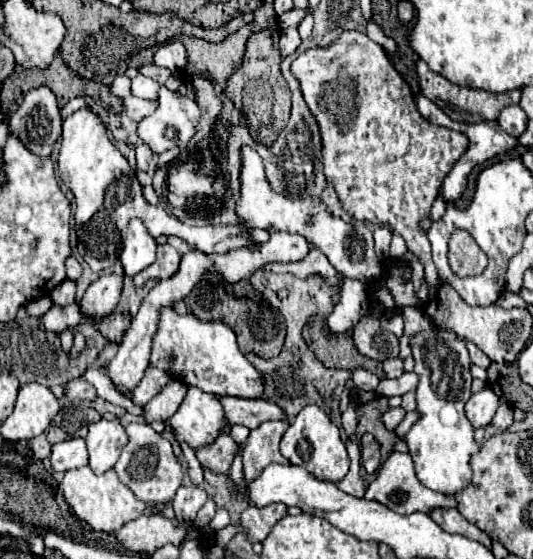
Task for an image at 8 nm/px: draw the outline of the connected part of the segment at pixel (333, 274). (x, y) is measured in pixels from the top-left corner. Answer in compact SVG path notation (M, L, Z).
M310 250L310 254L302 262L290 262L290 264L266 264L264 270L270 272L292 272L300 278L306 278L310 274L322 274L328 284L338 282L338 272L330 266L328 258L320 250Z

